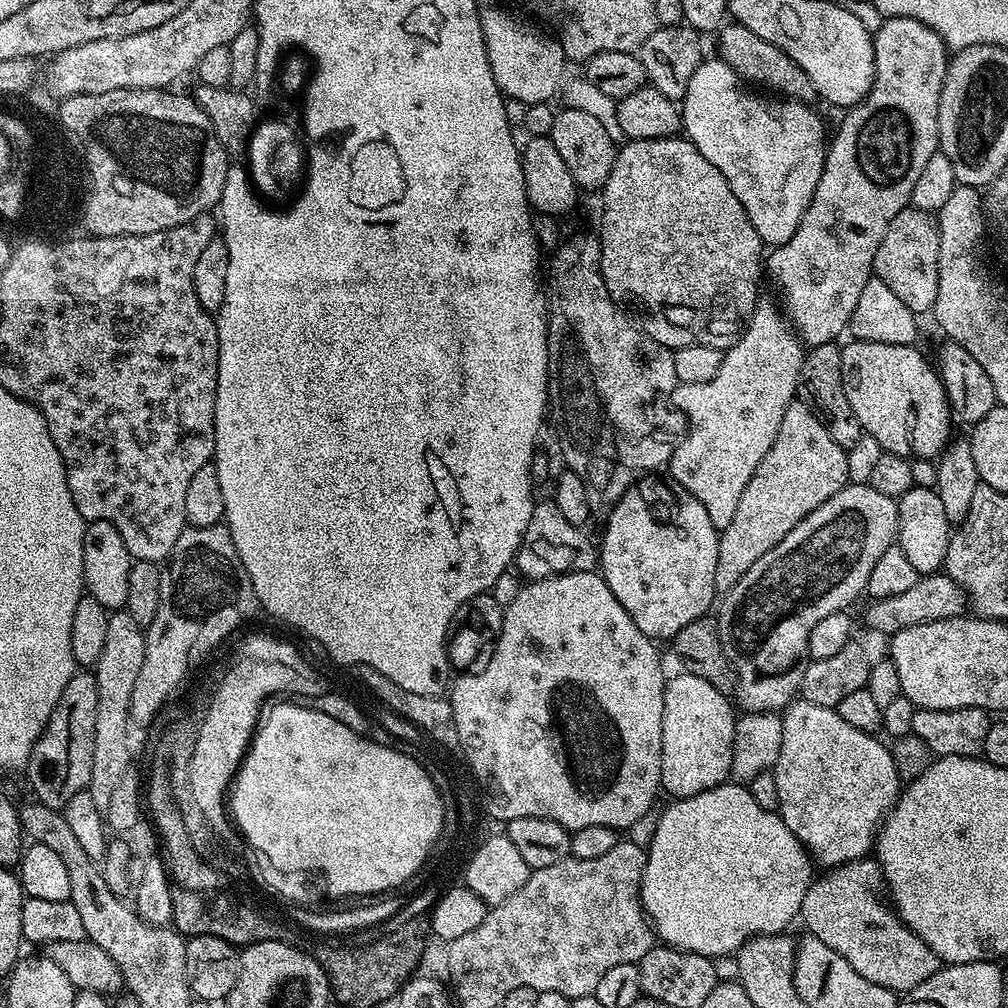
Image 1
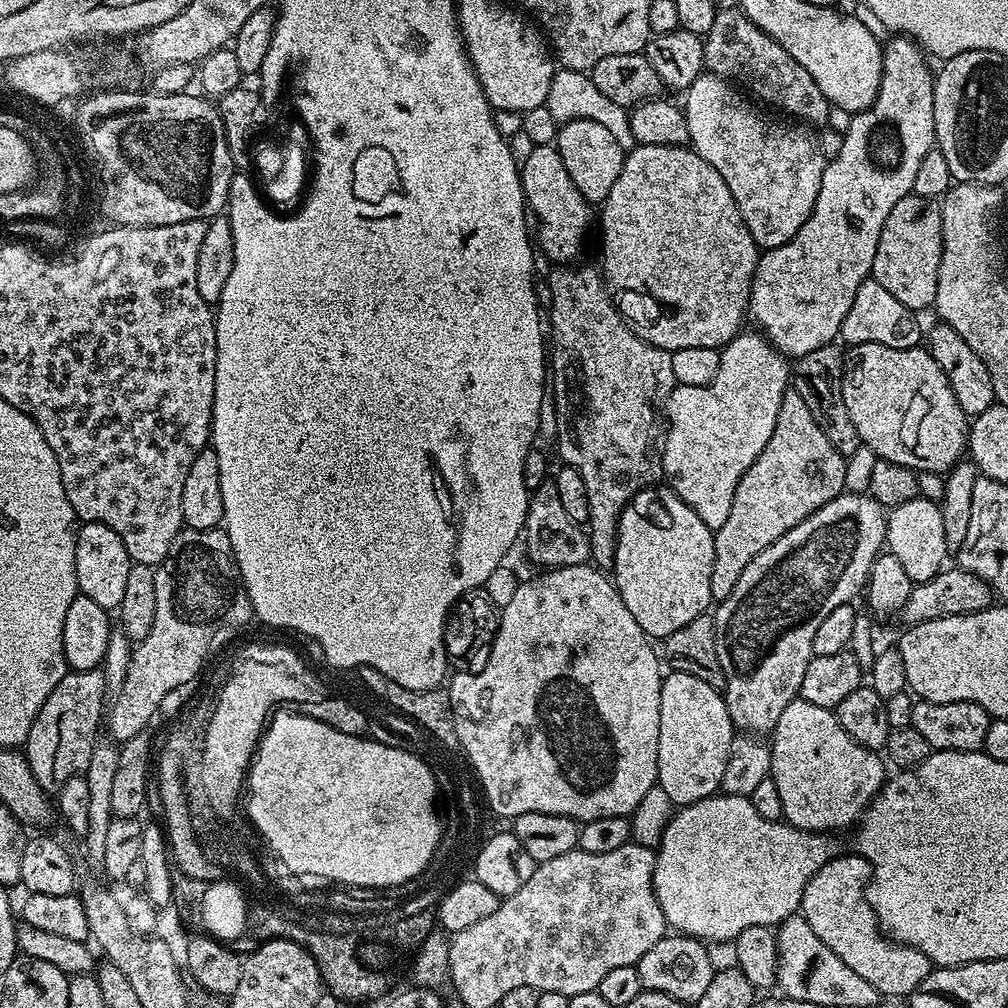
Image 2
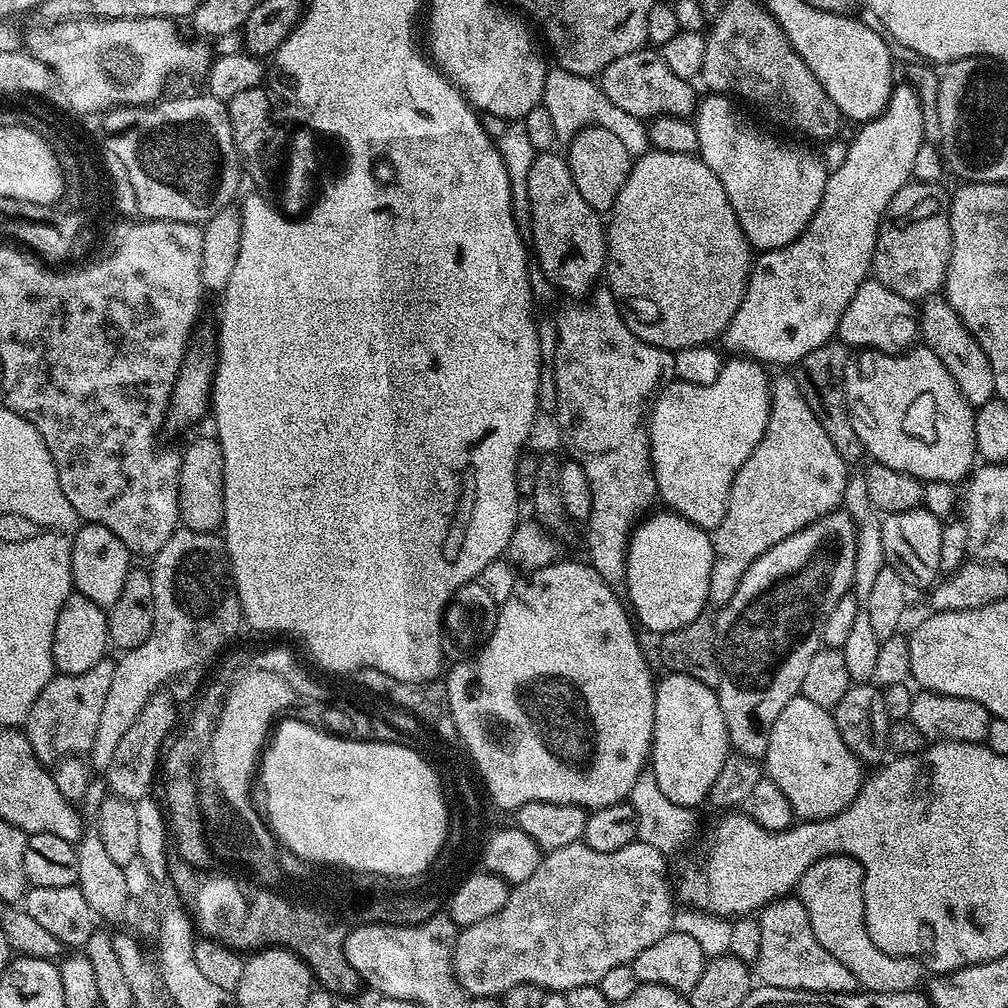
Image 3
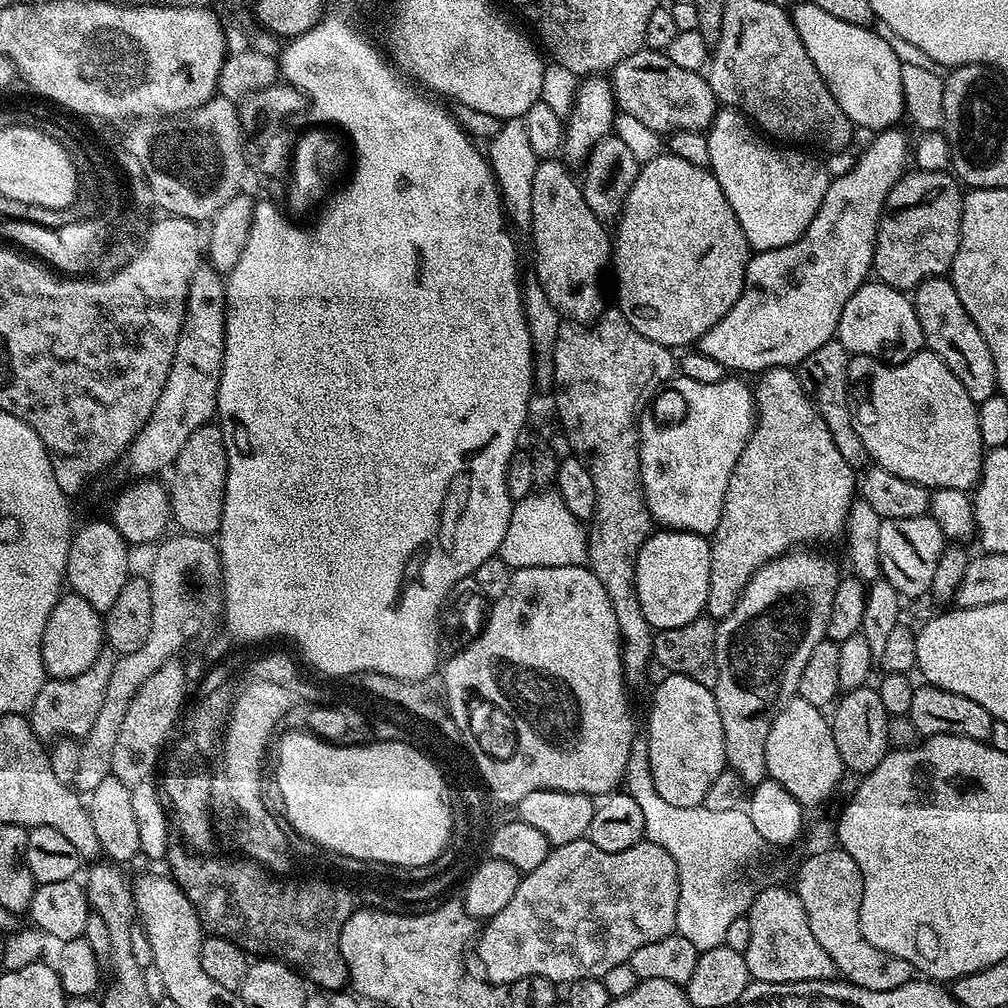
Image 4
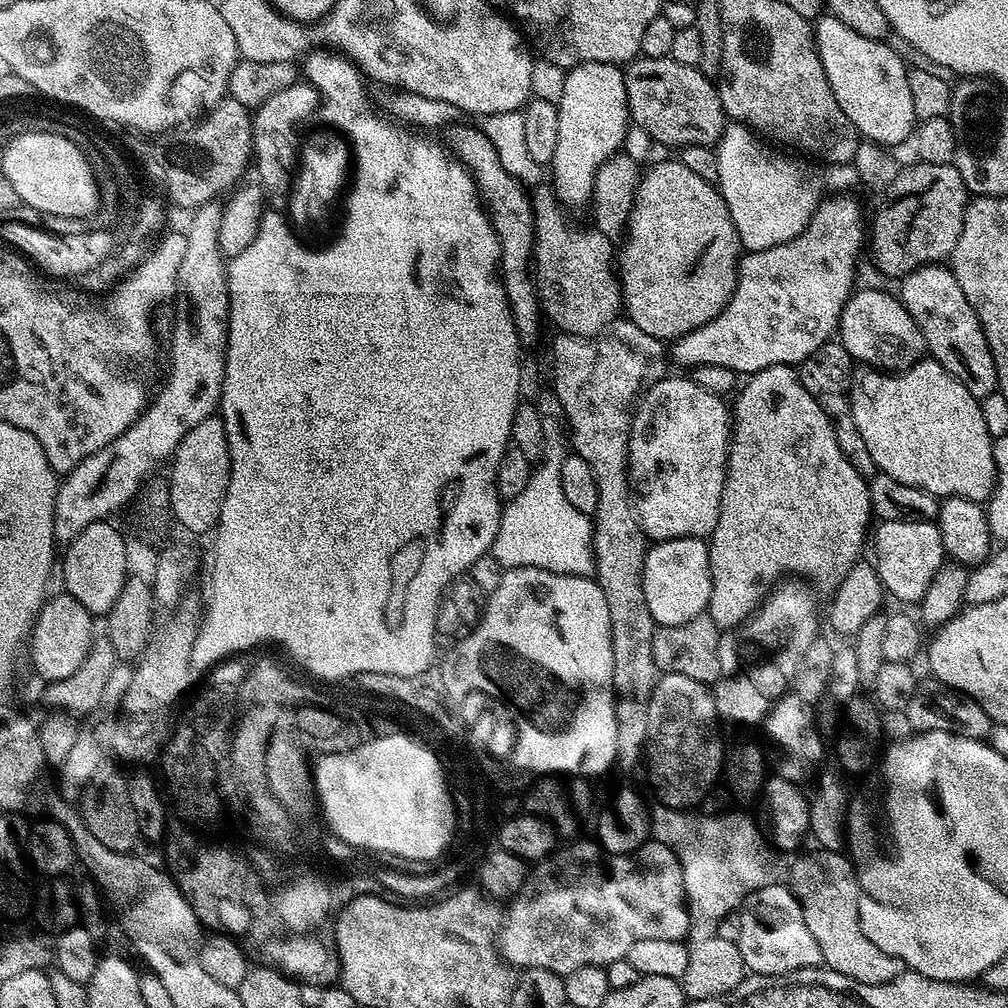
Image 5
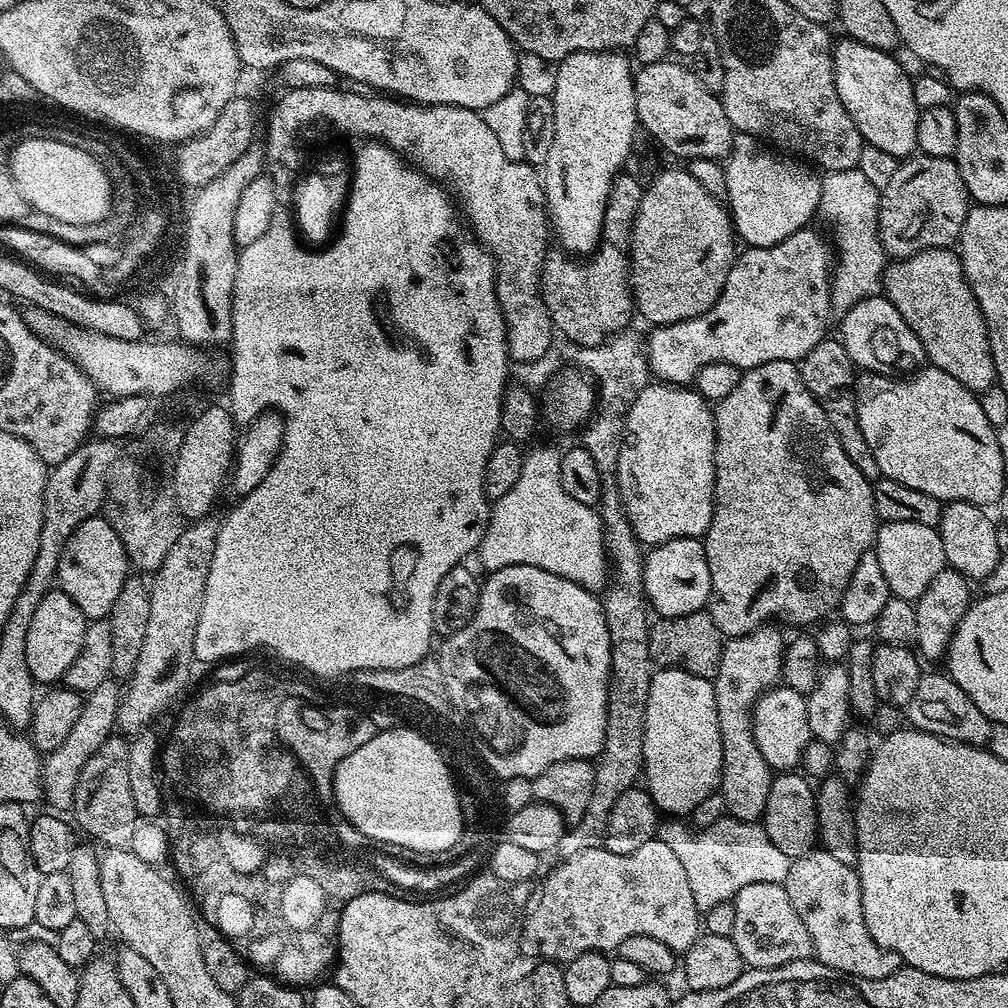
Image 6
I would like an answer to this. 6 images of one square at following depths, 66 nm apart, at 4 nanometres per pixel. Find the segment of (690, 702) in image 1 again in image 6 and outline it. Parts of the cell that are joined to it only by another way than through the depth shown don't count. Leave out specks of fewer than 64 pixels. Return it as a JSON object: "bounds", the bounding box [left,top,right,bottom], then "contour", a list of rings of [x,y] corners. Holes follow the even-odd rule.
{"bounds":[642,668,722,818],"contour":[[[662,668],[653,671],[650,682],[650,698],[646,702],[646,718],[644,719],[644,771],[642,773],[643,783],[646,785],[648,793],[652,796],[652,801],[656,804],[661,813],[669,812],[667,815],[672,818],[684,818],[691,814],[696,807],[710,798],[720,787],[720,775],[722,774],[722,738],[718,730],[718,710],[714,706],[714,690],[712,681],[706,678],[698,678],[686,670],[677,668]]]}

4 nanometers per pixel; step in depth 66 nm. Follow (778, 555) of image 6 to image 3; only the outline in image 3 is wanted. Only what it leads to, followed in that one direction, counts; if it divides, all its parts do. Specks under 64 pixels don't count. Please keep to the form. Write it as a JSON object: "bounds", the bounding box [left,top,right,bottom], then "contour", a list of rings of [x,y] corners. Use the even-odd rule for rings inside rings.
{"bounds":[708,375,849,606],"contour":[[[788,375],[777,380],[775,377],[771,385],[772,409],[762,442],[742,462],[742,470],[738,470],[732,483],[726,518],[711,533],[714,566],[710,570],[708,599],[716,606],[734,598],[742,574],[759,556],[790,534],[837,511],[846,494],[849,465],[834,450],[834,442],[830,442],[822,422],[818,422],[802,390],[798,390],[798,382]]]}

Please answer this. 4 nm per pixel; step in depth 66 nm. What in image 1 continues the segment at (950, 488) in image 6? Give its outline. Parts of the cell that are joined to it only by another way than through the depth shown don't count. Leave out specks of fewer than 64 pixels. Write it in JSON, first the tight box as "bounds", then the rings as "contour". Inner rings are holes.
{"bounds":[840,338,954,460],"contour":[[[855,338],[849,341],[840,350],[842,386],[846,390],[846,402],[850,402],[850,410],[854,410],[854,418],[858,418],[863,435],[876,439],[883,451],[899,456],[908,456],[911,453],[913,457],[922,460],[939,457],[953,439],[954,417],[952,409],[948,407],[944,383],[933,363],[931,366],[927,358],[919,352],[919,347],[911,344],[866,342]]]}

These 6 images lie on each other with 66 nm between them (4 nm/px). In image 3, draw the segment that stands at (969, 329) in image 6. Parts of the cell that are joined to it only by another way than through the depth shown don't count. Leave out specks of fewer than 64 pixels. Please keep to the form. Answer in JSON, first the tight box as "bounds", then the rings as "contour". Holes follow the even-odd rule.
{"bounds":[918,295,996,409],"contour":[[[943,295],[929,296],[919,305],[918,319],[923,347],[938,354],[938,362],[942,362],[946,370],[950,370],[950,378],[954,378],[958,390],[962,390],[962,398],[966,398],[966,402],[972,405],[973,409],[980,408],[994,399],[996,387],[994,370],[990,370],[990,358],[986,358],[982,346],[978,346],[974,334],[966,330],[962,318],[954,314],[954,306],[950,306],[950,302],[945,300]]]}

